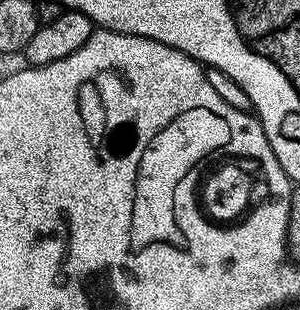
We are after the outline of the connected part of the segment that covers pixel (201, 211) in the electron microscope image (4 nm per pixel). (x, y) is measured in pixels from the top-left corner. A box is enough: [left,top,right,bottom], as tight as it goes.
[191,153,279,217]

